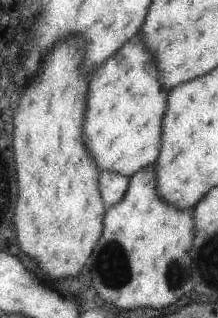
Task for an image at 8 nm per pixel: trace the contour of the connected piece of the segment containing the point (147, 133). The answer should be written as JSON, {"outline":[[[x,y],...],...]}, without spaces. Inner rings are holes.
{"outline":[[[140,38],[128,42],[124,50],[118,50],[112,58],[104,62],[104,66],[96,68],[96,78],[92,80],[92,102],[88,102],[85,114],[84,140],[91,157],[100,170],[120,173],[130,178],[145,166],[154,164],[161,152],[161,136],[163,122],[168,110],[168,94],[160,80],[160,70],[156,68],[154,54],[142,44]]]}

